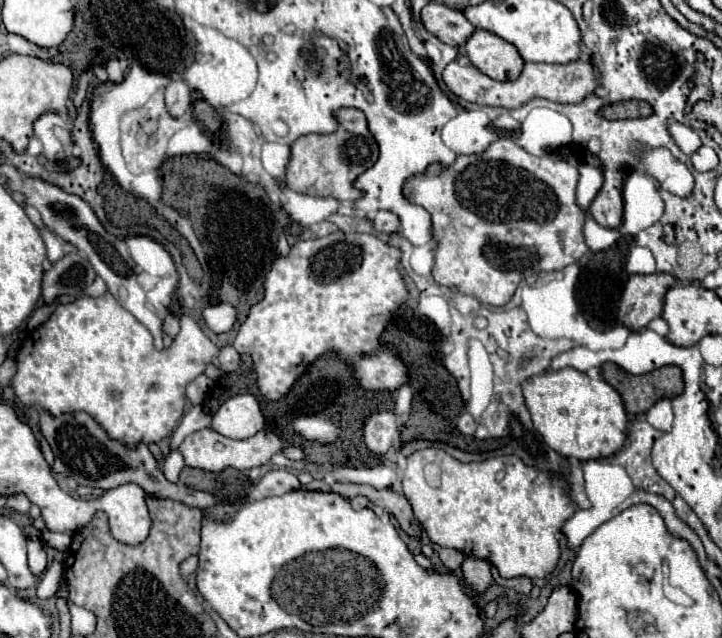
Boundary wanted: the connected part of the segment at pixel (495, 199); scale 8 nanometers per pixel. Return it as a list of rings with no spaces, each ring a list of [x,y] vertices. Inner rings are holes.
[[[499,137],[497,141],[493,141],[483,153],[479,155],[457,155],[455,163],[451,167],[443,167],[441,163],[433,163],[431,167],[425,169],[425,173],[413,175],[405,181],[403,185],[403,195],[415,203],[421,205],[423,209],[427,209],[427,213],[431,215],[431,231],[433,231],[433,239],[437,241],[437,251],[435,251],[435,263],[431,269],[431,275],[435,279],[435,283],[439,283],[441,287],[457,287],[463,293],[475,295],[481,303],[485,305],[493,305],[493,307],[501,307],[507,305],[509,299],[513,297],[517,283],[521,283],[521,279],[537,273],[537,271],[559,271],[575,261],[579,261],[585,253],[587,253],[587,243],[583,237],[583,221],[585,215],[581,215],[581,209],[575,203],[575,189],[577,189],[577,179],[579,179],[579,171],[575,165],[567,163],[567,161],[553,161],[549,155],[543,157],[535,157],[531,153],[527,153],[525,149],[521,149],[519,145],[515,145],[511,139]]]

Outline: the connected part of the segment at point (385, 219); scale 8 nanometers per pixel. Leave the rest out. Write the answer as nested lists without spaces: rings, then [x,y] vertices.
[[[379,211],[373,219],[373,229],[379,233],[395,233],[399,229],[397,217],[391,211]]]

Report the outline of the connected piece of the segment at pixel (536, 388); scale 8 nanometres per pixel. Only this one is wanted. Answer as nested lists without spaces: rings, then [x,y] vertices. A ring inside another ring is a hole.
[[[571,367],[545,371],[523,383],[523,399],[535,429],[563,457],[575,457],[579,461],[605,459],[625,443],[627,413],[621,395],[603,379],[589,379]]]

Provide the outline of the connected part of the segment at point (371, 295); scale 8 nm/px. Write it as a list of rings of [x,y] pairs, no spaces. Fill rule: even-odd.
[[[331,233],[329,237],[297,241],[287,257],[277,257],[265,279],[265,297],[255,303],[241,323],[235,337],[235,351],[247,353],[253,359],[257,385],[267,399],[281,399],[295,379],[325,351],[341,351],[345,359],[357,359],[357,381],[363,389],[399,389],[407,383],[407,367],[395,351],[385,351],[379,345],[385,323],[397,307],[407,299],[407,287],[399,275],[399,249],[385,245],[375,235],[365,233]]]

